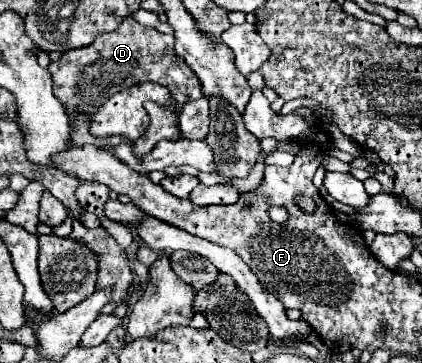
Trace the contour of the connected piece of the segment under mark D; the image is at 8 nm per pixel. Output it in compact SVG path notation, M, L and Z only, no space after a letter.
M126 17L116 31L96 37L96 41L88 47L70 49L58 61L50 63L48 71L52 73L54 93L68 109L82 109L86 115L96 113L96 109L108 97L112 97L112 93L144 81L168 87L170 95L180 105L200 99L202 91L198 77L192 73L192 69L188 69L188 65L184 65L180 57L176 57L172 47L172 35L164 35L154 27L144 27L132 17Z

